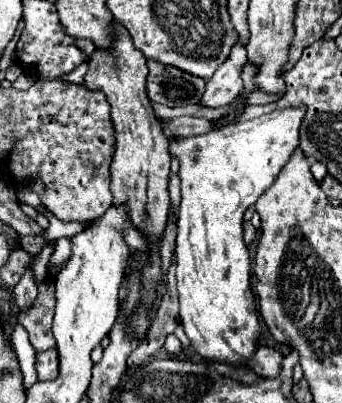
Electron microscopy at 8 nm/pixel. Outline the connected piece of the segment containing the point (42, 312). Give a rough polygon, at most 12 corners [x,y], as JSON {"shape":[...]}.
{"shape":[[38,286],[32,308],[18,320],[36,352],[56,348],[52,336],[54,288]]}

